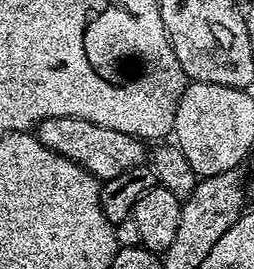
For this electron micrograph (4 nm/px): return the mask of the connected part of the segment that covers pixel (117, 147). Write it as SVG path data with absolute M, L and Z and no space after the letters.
M49 117L39 122L33 133L39 138L41 145L81 165L100 181L115 178L140 166L149 155L148 148L143 148L146 147L144 140L129 133L117 133L117 129L105 129L105 125L93 125L93 121L85 121L81 117Z

